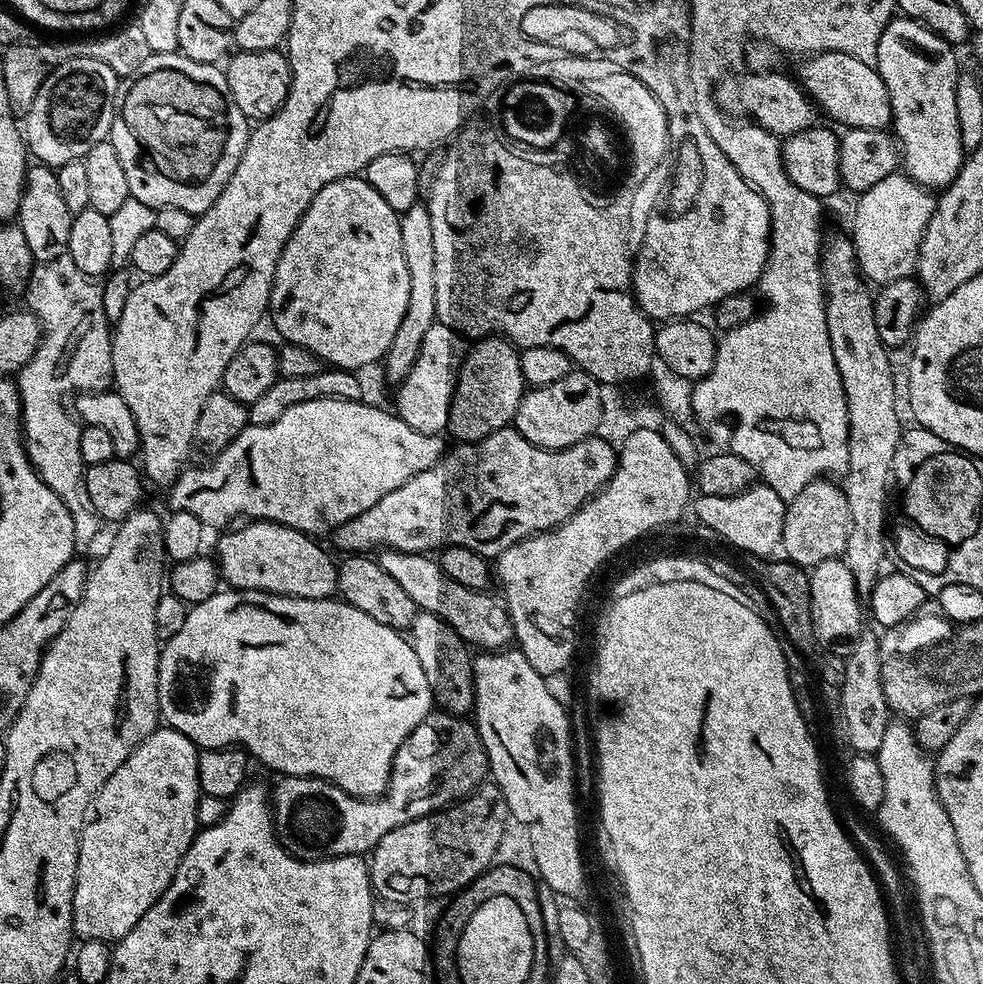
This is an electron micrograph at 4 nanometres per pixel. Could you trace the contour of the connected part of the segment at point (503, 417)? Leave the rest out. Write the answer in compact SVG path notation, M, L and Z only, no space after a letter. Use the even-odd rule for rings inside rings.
M480 338L467 349L464 364L460 367L460 377L452 395L452 405L448 415L449 433L453 432L460 442L475 442L494 434L499 428L509 427L515 421L518 402L526 391L524 375L520 369L520 352L503 338Z

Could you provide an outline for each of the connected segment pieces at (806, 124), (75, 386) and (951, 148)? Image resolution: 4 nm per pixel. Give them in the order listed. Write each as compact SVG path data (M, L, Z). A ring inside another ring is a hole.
M741 71L739 74L728 74L715 85L714 99L716 105L720 107L728 116L733 118L743 118L758 127L766 129L770 134L778 138L787 138L798 134L807 128L817 127L818 109L813 104L808 93L800 87L799 79L787 76L784 72L748 72Z
M67 254L50 262L37 263L22 299L28 303L25 304L27 311L38 318L41 331L40 345L32 355L32 361L18 373L24 448L36 474L70 510L76 546L83 550L87 544L95 542L102 521L92 511L88 496L82 491L86 465L78 451L81 425L69 409L69 413L64 409L64 396L102 392L113 383L113 329L102 306L101 285L83 276Z
M903 14L893 15L892 21L886 26L886 30L882 30L882 38L878 38L878 58L874 66L878 70L882 82L886 82L886 90L890 94L890 106L892 107L892 123L890 128L898 141L898 151L902 157L903 171L914 183L929 190L943 190L947 188L950 182L954 182L954 178L959 174L960 167L962 167L966 159L966 149L962 142L962 130L958 126L958 109L956 109L954 103L958 60L956 64L956 56L952 52L955 52L953 45L946 43L938 34L934 34L934 30L930 30L925 24L919 24L917 20L912 20L909 16Z

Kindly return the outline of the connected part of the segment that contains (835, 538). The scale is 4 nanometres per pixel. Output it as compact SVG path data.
M821 478L810 482L793 500L787 501L785 526L780 543L782 552L792 563L805 570L817 564L843 557L848 527L850 526L850 506L846 504L846 494L839 483L831 484L831 479Z

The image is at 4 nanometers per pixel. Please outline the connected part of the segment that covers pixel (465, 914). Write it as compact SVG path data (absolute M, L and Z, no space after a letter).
M501 862L491 865L487 871L482 873L478 878L474 879L460 889L450 899L450 903L441 914L436 928L434 930L434 956L437 961L445 962L448 960L456 960L459 953L459 941L461 934L465 930L465 926L469 924L470 918L473 917L474 910L482 906L483 902L490 898L506 896L514 902L518 902L519 909L530 920L536 919L540 912L540 904L538 902L538 894L536 892L537 881L524 870L512 864L500 864Z

